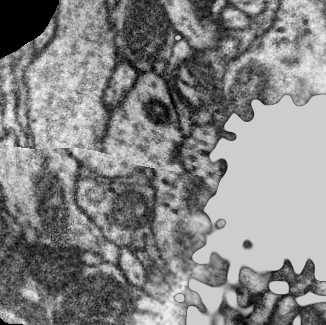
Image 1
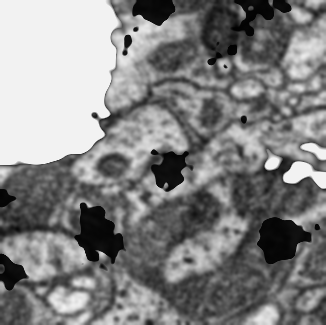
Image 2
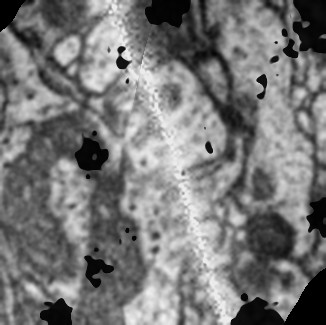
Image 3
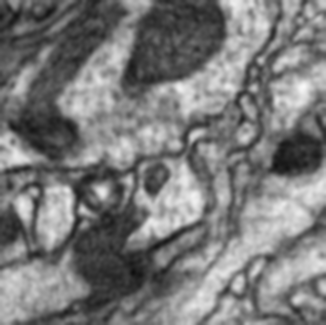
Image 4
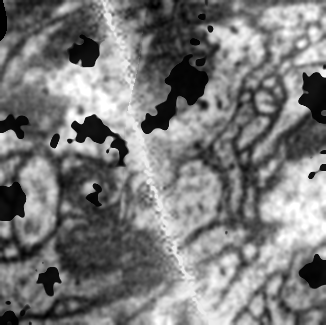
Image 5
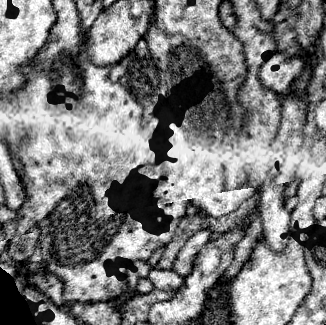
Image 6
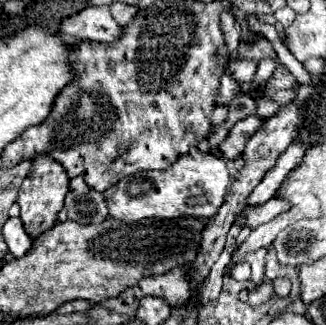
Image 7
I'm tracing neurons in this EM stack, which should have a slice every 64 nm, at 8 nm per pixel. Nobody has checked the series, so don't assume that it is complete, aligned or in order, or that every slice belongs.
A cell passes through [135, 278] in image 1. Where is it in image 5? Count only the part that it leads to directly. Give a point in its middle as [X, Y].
[244, 140]

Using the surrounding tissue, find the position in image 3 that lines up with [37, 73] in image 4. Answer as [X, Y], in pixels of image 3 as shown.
[11, 175]

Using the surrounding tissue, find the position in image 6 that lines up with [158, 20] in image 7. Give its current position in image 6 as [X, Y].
[66, 235]

